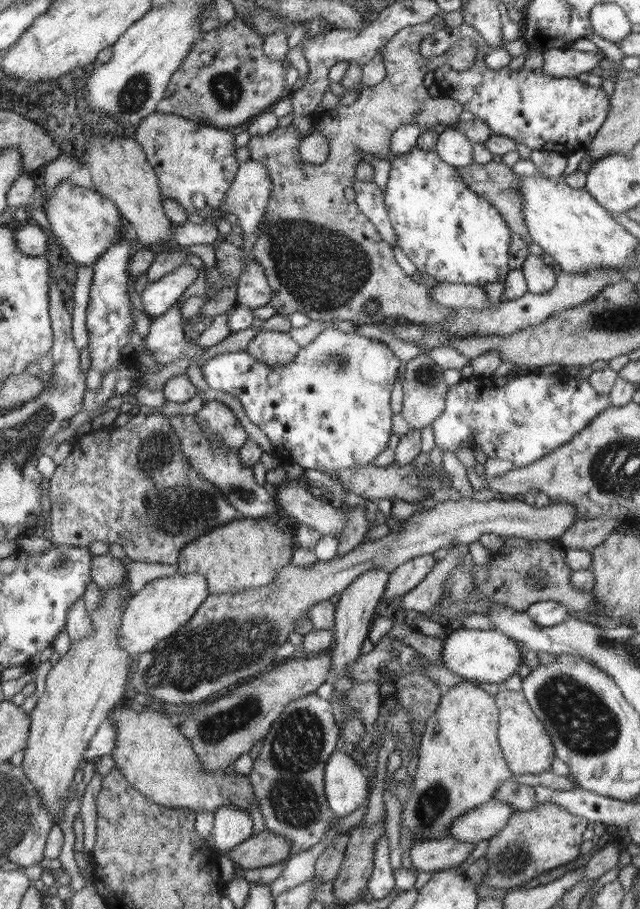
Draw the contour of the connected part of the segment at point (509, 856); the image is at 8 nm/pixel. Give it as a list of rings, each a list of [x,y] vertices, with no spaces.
[[[552,802],[536,804],[528,811],[515,810],[506,826],[488,840],[490,845],[483,857],[488,859],[490,868],[484,883],[498,889],[515,890],[543,872],[577,859],[587,824],[586,819],[570,814]]]

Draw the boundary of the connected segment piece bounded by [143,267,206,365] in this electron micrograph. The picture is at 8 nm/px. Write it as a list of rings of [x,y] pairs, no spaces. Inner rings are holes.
[[[198,268],[198,280],[190,285],[176,304],[173,304],[162,316],[152,318],[149,333],[144,338],[144,347],[149,349],[158,363],[172,363],[184,357],[192,362],[204,352],[200,346],[188,341],[181,319],[182,304],[191,296],[204,297],[206,293],[206,269]]]

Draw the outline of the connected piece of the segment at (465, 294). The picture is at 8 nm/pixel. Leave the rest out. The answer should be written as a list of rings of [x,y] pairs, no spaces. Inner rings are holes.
[[[438,282],[430,288],[432,299],[442,306],[452,308],[470,308],[472,310],[486,310],[492,302],[488,299],[488,293],[484,287],[472,284],[450,284],[450,282]]]

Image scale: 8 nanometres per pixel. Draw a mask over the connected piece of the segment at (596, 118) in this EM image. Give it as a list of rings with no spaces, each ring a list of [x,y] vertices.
[[[468,24],[434,32],[434,35],[423,39],[419,50],[426,59],[430,59],[448,52],[460,40],[465,39],[476,47],[474,63],[460,71],[452,69],[448,64],[439,65],[434,70],[434,84],[439,88],[440,97],[450,97],[469,108],[475,118],[488,124],[494,135],[510,137],[532,150],[549,150],[567,156],[586,148],[600,130],[600,126],[606,122],[610,101],[602,87],[590,86],[578,77],[546,76],[541,69],[522,67],[519,70],[510,70],[504,67],[492,70],[484,62],[490,47],[476,28]]]

